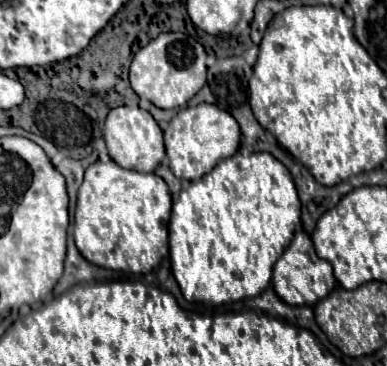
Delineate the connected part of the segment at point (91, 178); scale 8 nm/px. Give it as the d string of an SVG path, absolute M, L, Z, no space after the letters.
M97 161L85 171L85 181L79 187L73 231L75 245L89 263L119 272L121 278L127 281L141 280L159 266L165 255L169 255L170 215L171 193L167 189L167 183L159 175L127 171L119 167L115 161Z

